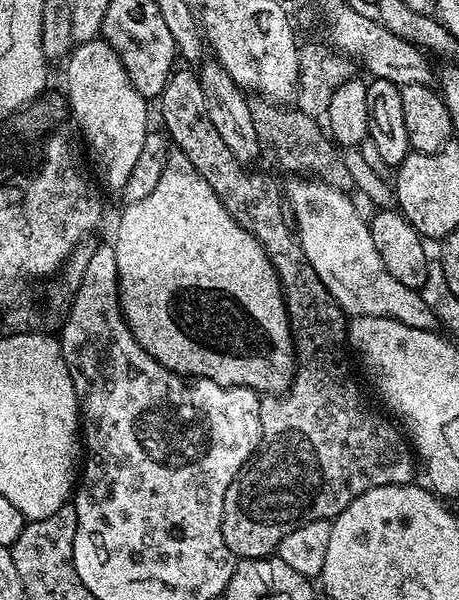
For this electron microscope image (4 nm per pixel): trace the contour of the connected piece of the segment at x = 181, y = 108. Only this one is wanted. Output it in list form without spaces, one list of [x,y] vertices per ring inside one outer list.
[[[175,70],[170,74],[170,80],[164,86],[160,103],[162,103],[162,120],[166,123],[164,132],[172,141],[173,147],[177,151],[182,152],[188,158],[188,162],[192,162],[192,166],[196,166],[196,170],[204,178],[204,182],[208,182],[208,186],[212,186],[212,190],[216,190],[216,194],[220,198],[220,202],[234,215],[234,219],[238,221],[240,226],[244,226],[247,232],[251,232],[253,236],[262,243],[262,248],[268,254],[268,258],[272,262],[274,272],[278,275],[278,281],[282,284],[282,294],[286,297],[286,313],[290,319],[290,334],[294,338],[294,347],[296,349],[296,367],[294,369],[294,381],[286,389],[285,393],[277,398],[266,398],[262,400],[262,405],[258,413],[260,414],[260,430],[261,437],[258,442],[258,447],[253,456],[246,461],[246,465],[236,474],[236,478],[232,482],[232,486],[228,486],[228,494],[224,494],[224,510],[222,511],[222,537],[228,546],[228,550],[233,552],[235,557],[242,560],[261,560],[270,558],[277,553],[280,542],[284,538],[288,538],[288,534],[292,534],[292,530],[296,530],[300,526],[304,526],[308,522],[316,522],[317,520],[333,521],[335,516],[339,516],[350,503],[356,498],[360,498],[360,494],[364,494],[373,488],[380,486],[400,486],[401,484],[411,483],[414,477],[414,464],[416,468],[416,456],[412,451],[411,445],[408,443],[407,437],[400,431],[397,423],[385,420],[372,405],[366,401],[366,396],[362,393],[360,385],[354,381],[354,376],[350,373],[350,360],[346,357],[348,353],[348,316],[342,311],[340,305],[334,300],[329,290],[325,288],[324,282],[316,274],[316,270],[310,265],[308,258],[305,256],[304,250],[299,242],[292,235],[292,228],[288,222],[288,212],[284,207],[284,194],[278,186],[277,182],[270,176],[261,176],[260,173],[254,172],[249,176],[247,169],[238,163],[236,158],[232,158],[232,150],[228,150],[228,146],[224,146],[224,138],[220,138],[220,134],[216,134],[216,126],[212,126],[212,118],[208,118],[208,106],[206,105],[206,95],[202,89],[202,83],[198,80],[198,75],[195,71],[181,72]]]

